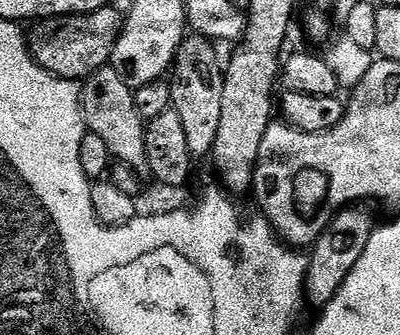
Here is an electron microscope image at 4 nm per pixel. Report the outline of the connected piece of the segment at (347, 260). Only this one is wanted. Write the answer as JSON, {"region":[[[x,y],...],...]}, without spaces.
{"region":[[[350,205],[343,208],[325,226],[325,232],[317,242],[312,244],[307,255],[309,268],[305,270],[303,295],[308,302],[310,299],[317,309],[324,309],[335,298],[343,281],[351,277],[351,269],[355,269],[359,257],[363,257],[363,249],[367,249],[367,241],[371,241],[374,231],[379,226],[379,220],[373,216],[372,209],[374,210],[369,205]]]}

